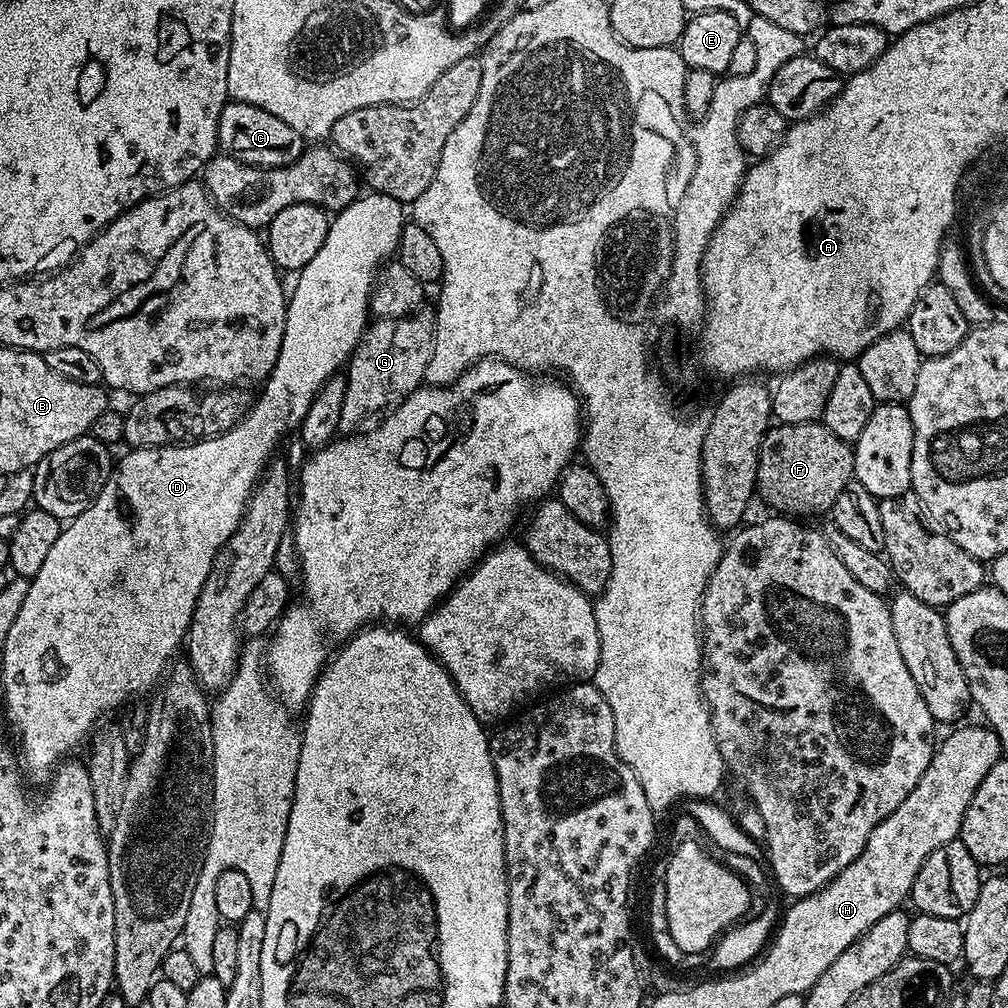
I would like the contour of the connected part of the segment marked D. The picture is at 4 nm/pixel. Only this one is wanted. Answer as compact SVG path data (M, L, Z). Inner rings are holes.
M372 190L369 196L363 196L361 195L335 213L334 219L329 223L326 242L322 246L322 250L318 250L318 254L314 254L314 258L310 258L310 262L305 268L299 269L297 276L300 277L296 280L296 289L293 292L291 289L286 300L284 341L276 359L276 366L263 383L264 394L261 396L260 402L249 412L248 418L244 418L237 426L230 428L228 431L223 431L221 434L212 434L207 438L197 439L195 442L188 442L183 446L153 446L151 448L132 448L128 450L128 453L121 460L119 457L118 463L115 465L114 483L109 482L100 491L95 502L81 516L74 517L67 527L61 531L58 542L54 542L50 554L46 554L46 562L42 562L42 570L38 570L38 574L31 577L28 593L22 602L22 610L18 610L18 618L14 618L14 626L10 626L10 634L6 634L6 642L2 646L2 652L4 652L5 724L3 724L3 727L8 734L6 750L8 756L12 756L12 764L16 764L16 772L20 772L20 780L24 780L24 788L32 788L32 792L40 792L40 788L48 788L48 784L52 784L52 776L56 776L56 772L60 772L60 768L64 768L64 764L80 764L80 768L84 768L84 776L92 776L90 759L94 750L92 737L101 730L107 729L104 727L107 726L108 720L104 715L107 714L108 708L113 707L113 730L111 729L113 733L122 731L128 724L128 708L124 705L128 698L124 693L119 692L116 687L144 688L147 684L153 683L152 685L155 685L157 683L162 671L169 663L168 658L172 651L175 650L179 642L181 645L187 629L192 625L192 615L196 609L202 586L210 574L216 556L227 545L234 530L239 526L241 517L244 516L244 507L248 504L248 498L258 482L258 477L261 475L266 461L269 459L268 452L271 450L272 444L278 434L286 431L287 428L299 429L300 423L306 418L306 414L310 410L310 402L316 396L321 385L339 369L336 367L343 360L345 363L345 360L355 352L356 345L360 343L360 337L363 336L364 329L370 320L370 291L374 282L374 273L381 261L386 258L383 258L383 256L390 252L395 253L399 249L400 235L406 223L405 205L390 194ZM115 484L117 490L124 495L125 502L132 507L133 514L136 515L136 521L133 522L132 528L120 517L120 508L116 505Z

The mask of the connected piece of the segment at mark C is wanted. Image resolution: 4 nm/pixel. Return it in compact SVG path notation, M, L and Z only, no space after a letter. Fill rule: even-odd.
M232 100L225 104L218 122L216 139L225 153L239 158L244 164L254 164L261 168L283 168L297 159L302 151L298 133L286 126L282 118L274 118L274 114L242 100Z

